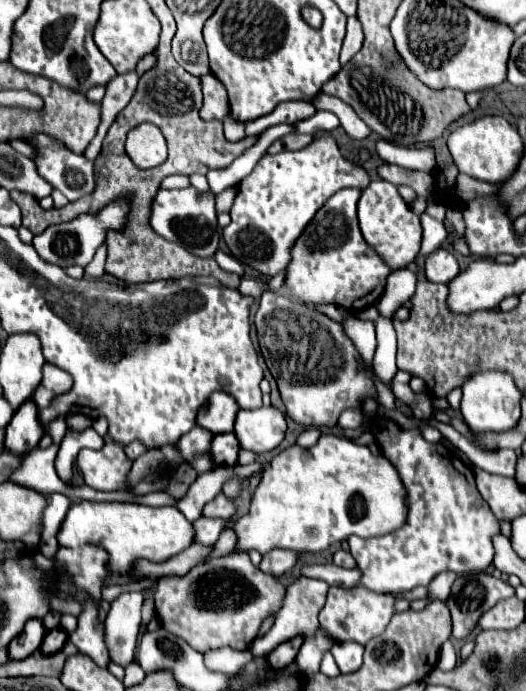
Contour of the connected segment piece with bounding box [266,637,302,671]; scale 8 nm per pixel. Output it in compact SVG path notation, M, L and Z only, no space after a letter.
M296 637L296 639L292 639L292 641L286 641L286 643L278 645L272 653L266 655L268 667L270 667L272 671L278 671L278 669L284 669L284 667L288 667L290 663L294 663L300 645L302 645L302 637Z

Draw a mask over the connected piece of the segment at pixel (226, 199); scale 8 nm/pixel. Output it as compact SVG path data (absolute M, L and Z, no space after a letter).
M234 185L233 187L228 187L228 189L224 189L222 193L216 196L215 205L218 213L228 213L230 211L230 207L232 207L232 203L234 203L234 197L236 197L236 189L238 185Z

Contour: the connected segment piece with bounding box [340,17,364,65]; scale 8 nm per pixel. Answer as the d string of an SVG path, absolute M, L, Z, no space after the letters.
M348 17L348 31L346 31L346 37L344 37L344 45L342 45L342 55L340 55L340 63L348 63L352 59L354 53L360 51L362 47L362 41L364 41L364 35L362 35L362 25L356 17Z

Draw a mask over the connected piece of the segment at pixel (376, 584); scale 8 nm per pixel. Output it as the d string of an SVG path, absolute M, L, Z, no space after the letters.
M376 417L374 437L382 455L394 463L406 491L406 521L400 529L378 537L350 537L350 553L362 571L360 585L376 591L410 591L428 585L438 573L486 571L494 559L492 537L500 533L500 523L488 503L480 497L474 471L458 453L444 443L428 443L418 429L402 429L390 419Z

